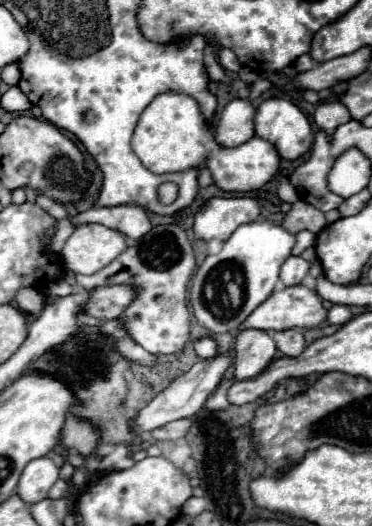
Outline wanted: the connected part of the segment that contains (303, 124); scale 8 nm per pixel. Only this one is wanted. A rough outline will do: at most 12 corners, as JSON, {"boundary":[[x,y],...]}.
{"boundary":[[289,99],[264,100],[256,136],[286,160],[312,146],[308,118]]}

